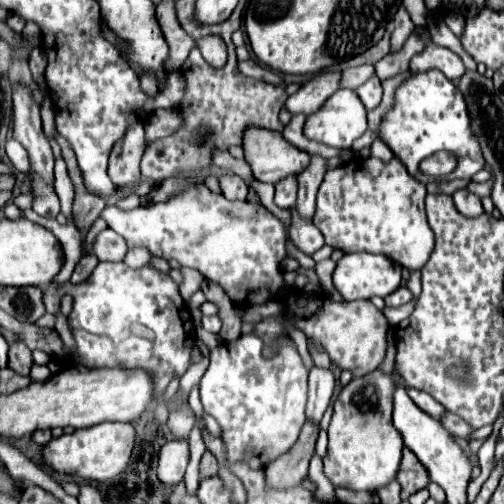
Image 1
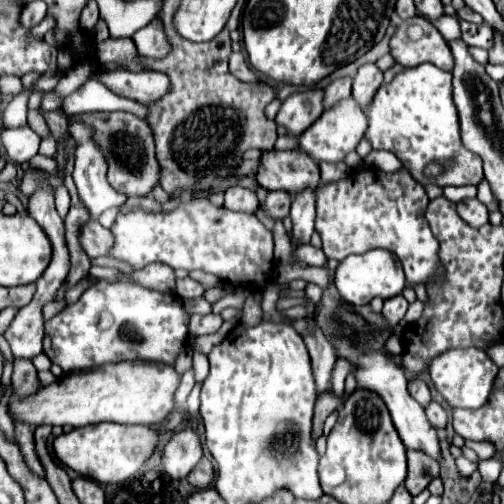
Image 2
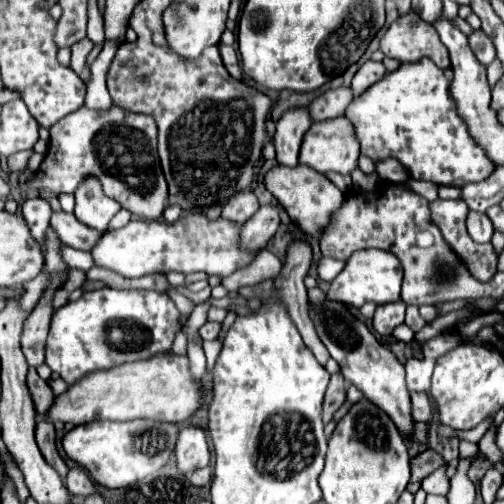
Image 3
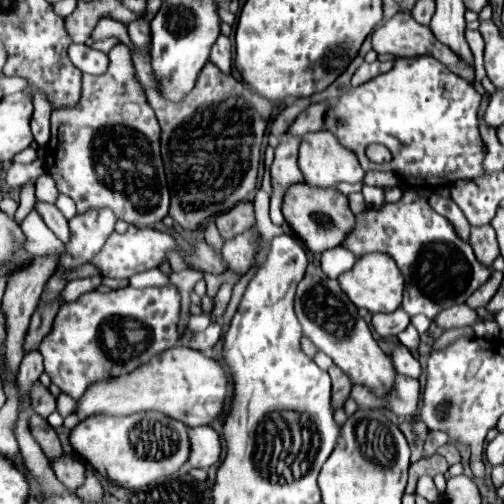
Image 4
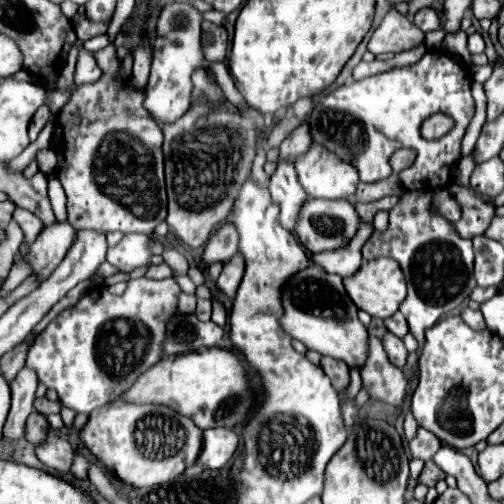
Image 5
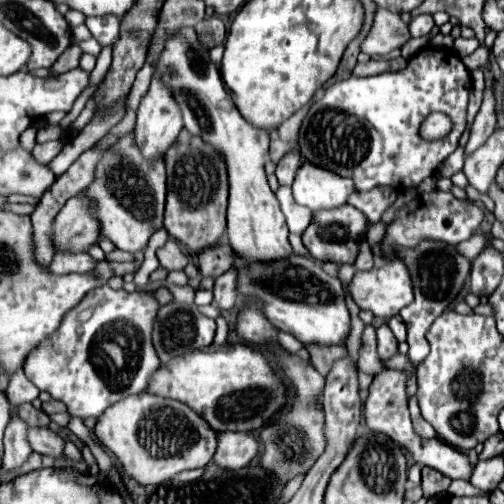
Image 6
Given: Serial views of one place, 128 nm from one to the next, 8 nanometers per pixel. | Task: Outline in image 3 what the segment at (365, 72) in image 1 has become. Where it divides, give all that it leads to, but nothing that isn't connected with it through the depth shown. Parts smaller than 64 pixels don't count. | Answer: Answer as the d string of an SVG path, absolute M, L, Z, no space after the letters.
M336 88L336 90L324 92L308 106L312 122L322 122L322 120L332 120L342 116L350 100L352 100L350 88Z

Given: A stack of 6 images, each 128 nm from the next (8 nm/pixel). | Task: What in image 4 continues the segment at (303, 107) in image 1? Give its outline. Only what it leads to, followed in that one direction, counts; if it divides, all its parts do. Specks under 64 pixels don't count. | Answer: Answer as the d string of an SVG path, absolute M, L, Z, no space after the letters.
M282 134L280 140L282 142L276 148L276 158L274 158L274 164L270 168L270 174L272 174L270 218L276 226L282 226L286 222L284 216L282 216L282 202L284 202L286 190L294 184L304 184L306 182L298 164L296 164L300 140L290 136L290 134Z

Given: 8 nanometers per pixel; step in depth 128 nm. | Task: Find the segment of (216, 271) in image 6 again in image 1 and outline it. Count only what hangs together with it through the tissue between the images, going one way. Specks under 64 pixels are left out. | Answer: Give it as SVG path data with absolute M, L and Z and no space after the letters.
M222 176L220 188L228 200L246 200L248 198L248 186L238 176Z

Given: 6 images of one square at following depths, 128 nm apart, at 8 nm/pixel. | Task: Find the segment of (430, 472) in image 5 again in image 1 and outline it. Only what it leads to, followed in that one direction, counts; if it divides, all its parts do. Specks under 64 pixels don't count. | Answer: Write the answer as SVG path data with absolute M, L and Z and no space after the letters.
M404 448L404 456L402 456L402 464L400 464L396 480L402 486L402 498L408 500L408 496L412 496L414 492L418 492L418 490L428 486L430 476L428 476L428 470L414 456L414 452Z

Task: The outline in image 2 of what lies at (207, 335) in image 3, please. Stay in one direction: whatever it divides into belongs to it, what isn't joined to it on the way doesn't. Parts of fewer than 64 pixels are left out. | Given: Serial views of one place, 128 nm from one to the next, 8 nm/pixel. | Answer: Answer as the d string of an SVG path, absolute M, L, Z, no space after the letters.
M192 314L190 316L190 334L194 336L202 336L202 334L214 334L218 328L222 326L222 318L218 314L206 314L206 316L200 316L200 314Z

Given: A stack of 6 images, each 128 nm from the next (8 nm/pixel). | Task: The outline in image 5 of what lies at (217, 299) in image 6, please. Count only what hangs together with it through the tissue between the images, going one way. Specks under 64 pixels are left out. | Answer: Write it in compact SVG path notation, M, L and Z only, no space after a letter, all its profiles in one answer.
M236 254L236 256L222 268L220 278L216 280L218 290L220 290L224 296L234 298L234 296L236 296L236 290L238 290L238 286L240 286L242 274L244 274L244 260L242 260L240 254Z

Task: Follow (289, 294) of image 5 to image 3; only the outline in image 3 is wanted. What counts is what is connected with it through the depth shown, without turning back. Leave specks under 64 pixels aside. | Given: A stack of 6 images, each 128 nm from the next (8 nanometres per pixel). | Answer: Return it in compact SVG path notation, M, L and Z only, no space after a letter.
M318 286L308 290L308 314L322 344L328 348L330 356L340 364L346 382L354 384L372 404L384 410L400 432L410 432L414 426L414 420L410 416L410 394L404 380L404 366L398 362L398 358L374 338L374 334L364 322L350 314L344 302L330 300L328 294Z

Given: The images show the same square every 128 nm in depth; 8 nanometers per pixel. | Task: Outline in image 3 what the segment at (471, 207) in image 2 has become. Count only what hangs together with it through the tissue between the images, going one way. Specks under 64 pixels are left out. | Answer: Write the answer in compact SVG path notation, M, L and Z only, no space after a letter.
M470 212L470 214L468 214L466 224L468 224L468 234L472 236L472 240L474 240L474 242L484 244L484 242L490 242L490 240L492 240L494 226L492 226L492 222L488 220L488 216L486 216L486 214Z

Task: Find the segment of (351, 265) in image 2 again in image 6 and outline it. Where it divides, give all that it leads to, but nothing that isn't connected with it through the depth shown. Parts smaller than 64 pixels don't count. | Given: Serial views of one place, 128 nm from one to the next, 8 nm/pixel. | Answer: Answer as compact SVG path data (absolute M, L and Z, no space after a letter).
M396 258L392 262L384 262L382 266L378 264L376 268L368 270L368 272L356 272L350 282L350 294L362 310L370 310L376 318L392 318L414 300L410 272L400 258Z

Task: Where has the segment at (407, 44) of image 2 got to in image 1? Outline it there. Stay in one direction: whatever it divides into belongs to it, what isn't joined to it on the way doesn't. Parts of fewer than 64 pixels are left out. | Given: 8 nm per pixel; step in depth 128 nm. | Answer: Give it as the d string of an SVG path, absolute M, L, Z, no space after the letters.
M432 40L426 42L424 50L420 54L416 54L410 60L410 72L426 72L430 68L438 68L440 72L444 72L446 78L450 80L458 80L464 74L464 64L462 60L448 48L442 48L438 44L434 44Z

